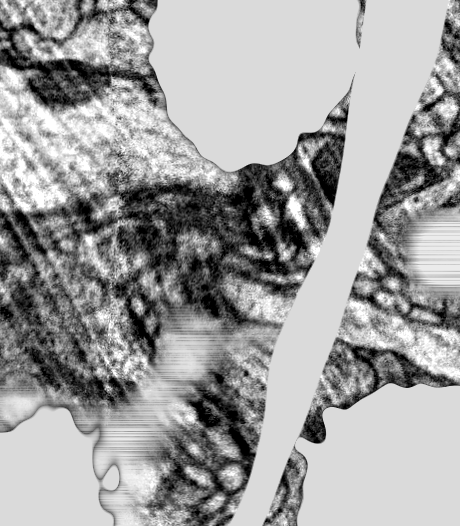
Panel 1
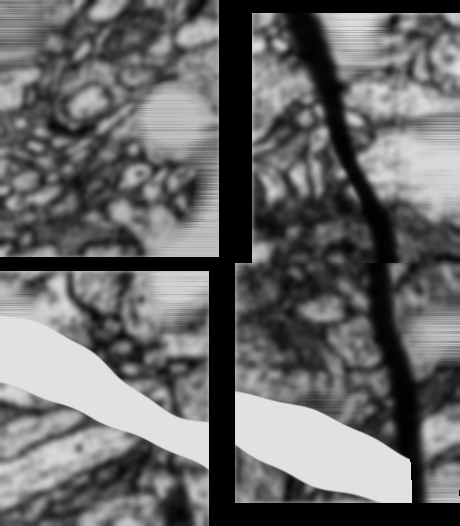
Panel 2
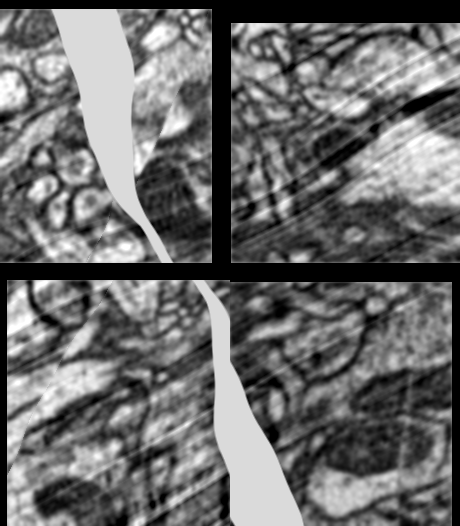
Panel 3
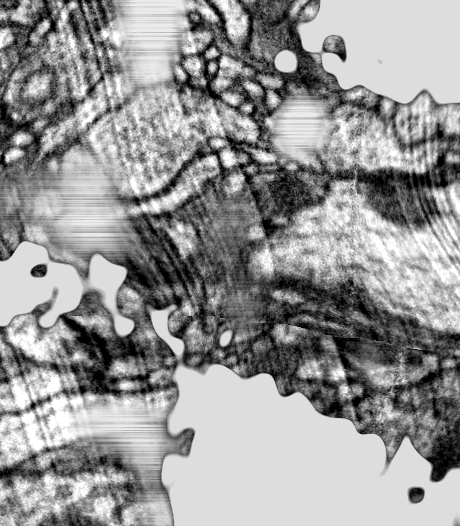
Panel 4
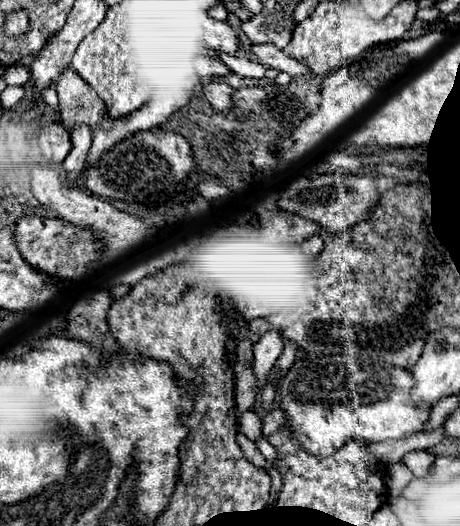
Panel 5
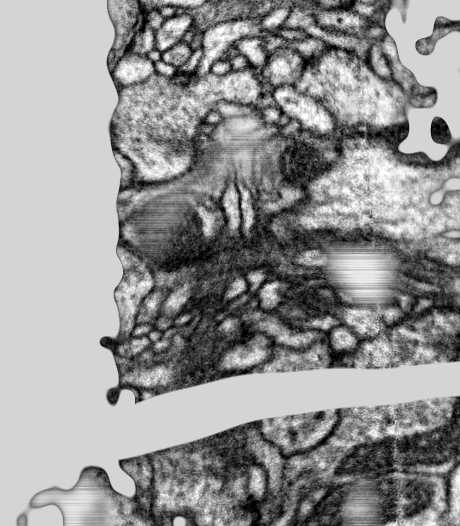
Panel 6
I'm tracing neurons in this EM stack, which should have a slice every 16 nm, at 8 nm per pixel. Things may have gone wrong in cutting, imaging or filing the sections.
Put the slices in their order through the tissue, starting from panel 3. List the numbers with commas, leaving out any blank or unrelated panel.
3, 6, 2, 4, 5, 1

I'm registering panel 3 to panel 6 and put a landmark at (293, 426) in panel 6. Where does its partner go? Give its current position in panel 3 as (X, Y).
(318, 349)

